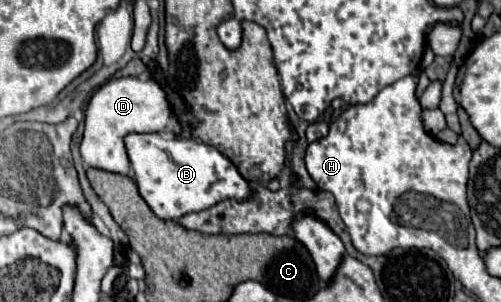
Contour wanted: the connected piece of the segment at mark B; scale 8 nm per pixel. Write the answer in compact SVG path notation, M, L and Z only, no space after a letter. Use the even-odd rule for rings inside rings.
M132 133L126 135L124 143L128 149L140 195L160 219L178 221L182 215L204 211L224 199L246 201L254 197L254 189L238 173L230 159L202 141L166 137L160 133Z

